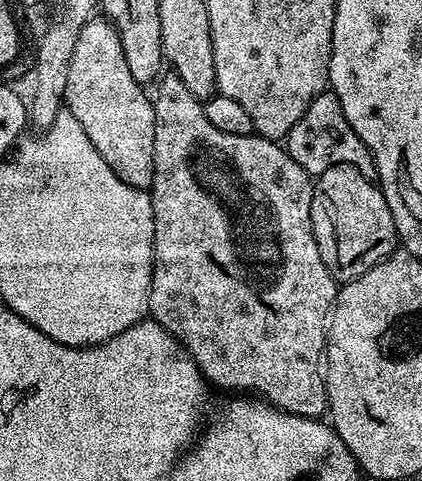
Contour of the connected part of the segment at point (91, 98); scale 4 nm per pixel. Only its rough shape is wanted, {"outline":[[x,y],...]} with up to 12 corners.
{"outline":[[89,19],[63,104],[135,189],[154,179],[156,107],[120,33]]}

